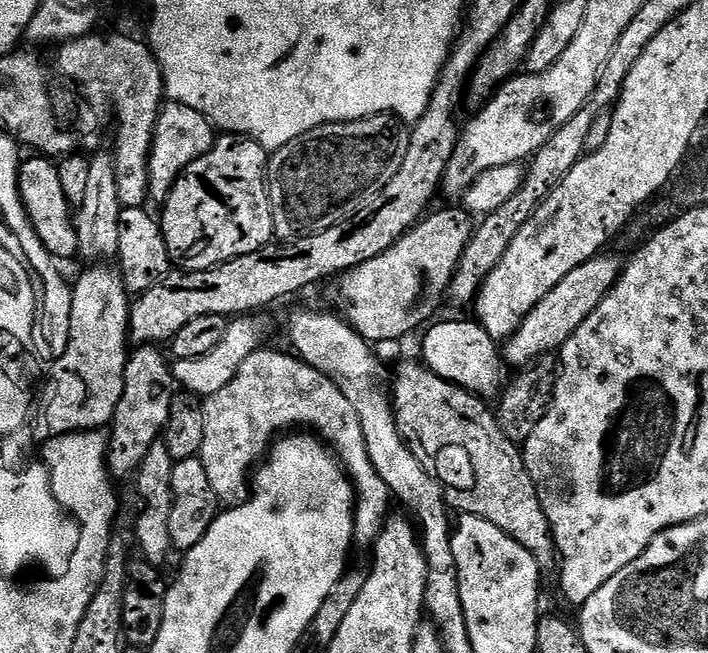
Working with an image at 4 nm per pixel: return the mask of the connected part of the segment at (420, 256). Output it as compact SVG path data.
M460 206L436 211L429 211L401 240L394 242L386 254L378 254L378 258L370 258L370 262L362 262L362 266L351 268L339 277L340 285L336 288L339 315L345 317L348 325L373 346L384 344L387 340L400 340L415 328L423 329L433 319L431 316L443 306L444 300L446 304L452 276L474 231L474 216Z

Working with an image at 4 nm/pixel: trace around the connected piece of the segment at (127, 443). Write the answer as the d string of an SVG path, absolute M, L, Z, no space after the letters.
M155 344L137 347L126 362L126 378L122 402L114 410L108 443L108 470L113 477L131 477L140 468L150 446L163 437L170 418L170 406L178 394L178 385L172 373L172 364L164 361L161 349Z

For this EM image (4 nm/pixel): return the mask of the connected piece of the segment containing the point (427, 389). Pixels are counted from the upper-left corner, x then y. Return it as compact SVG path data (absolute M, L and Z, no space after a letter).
M404 360L397 366L396 372L394 368L394 383L391 385L392 390L392 407L396 409L396 425L399 427L404 441L408 443L408 448L422 462L422 466L426 469L434 479L440 483L444 491L444 501L448 503L449 509L455 510L457 513L465 516L477 516L478 518L486 518L486 522L494 522L494 526L498 526L498 530L502 530L506 534L510 534L510 538L514 538L514 542L518 542L522 546L526 546L526 550L530 550L530 554L538 562L541 573L555 573L558 568L558 557L556 554L556 539L552 537L552 527L546 518L546 510L542 510L542 502L538 498L538 490L534 486L534 482L530 478L530 474L524 465L524 453L521 445L515 440L511 440L504 433L500 425L497 413L487 408L489 406L480 396L473 392L468 392L462 386L455 384L441 374L439 371L431 372L424 364L419 364L416 360Z

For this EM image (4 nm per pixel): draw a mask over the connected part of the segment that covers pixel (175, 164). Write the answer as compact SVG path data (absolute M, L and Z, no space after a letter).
M165 103L160 109L160 117L156 120L156 133L152 139L152 153L148 156L148 195L154 201L167 200L172 187L176 185L176 179L188 169L198 158L205 156L216 145L218 139L217 129L205 116L198 114L198 110L190 110L190 106Z

